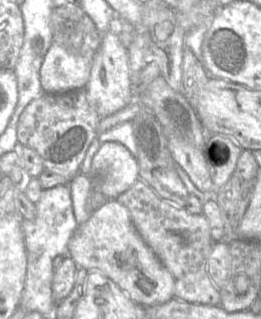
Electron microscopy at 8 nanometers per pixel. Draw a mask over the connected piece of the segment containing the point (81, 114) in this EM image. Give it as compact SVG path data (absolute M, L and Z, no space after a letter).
M85 89L44 93L31 101L21 113L17 125L17 140L19 145L29 147L40 155L45 169L71 181L79 173L85 154L98 135L100 119L89 104Z

